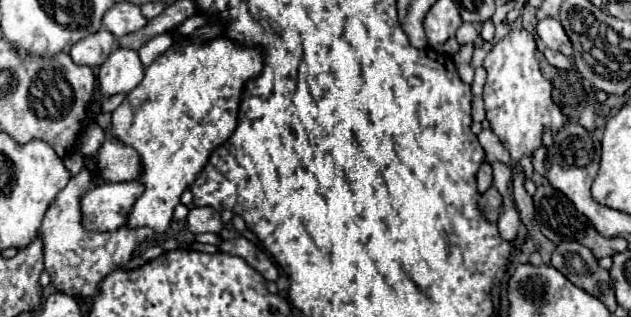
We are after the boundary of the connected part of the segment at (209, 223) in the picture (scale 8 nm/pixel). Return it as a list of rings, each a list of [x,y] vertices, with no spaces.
[[[193,207],[187,215],[191,233],[215,233],[219,235],[223,229],[223,221],[219,211],[211,207]]]

